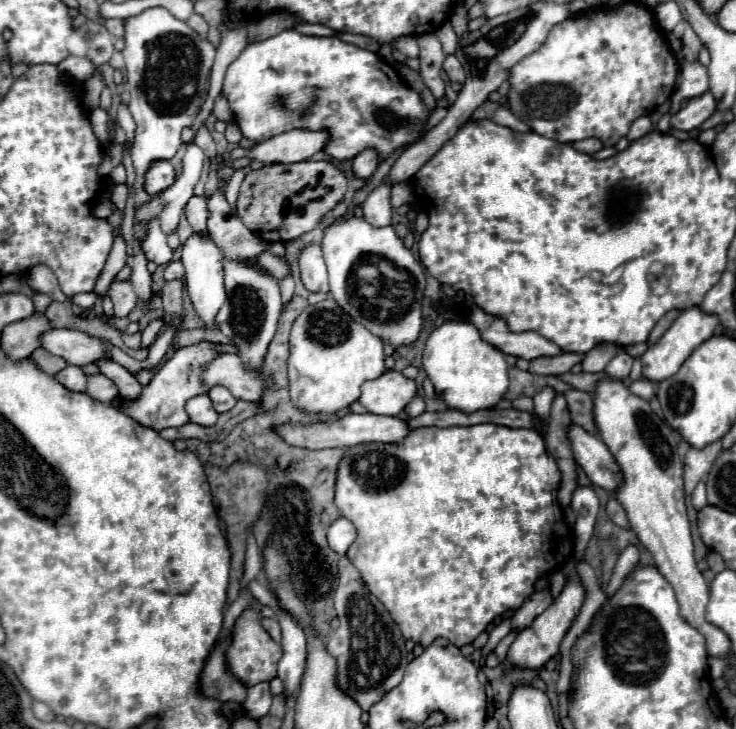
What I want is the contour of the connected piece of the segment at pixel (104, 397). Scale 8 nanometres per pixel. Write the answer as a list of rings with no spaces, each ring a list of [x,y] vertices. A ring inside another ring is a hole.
[[[90,374],[86,394],[98,402],[110,404],[118,396],[118,388],[112,380],[108,380],[104,374]]]

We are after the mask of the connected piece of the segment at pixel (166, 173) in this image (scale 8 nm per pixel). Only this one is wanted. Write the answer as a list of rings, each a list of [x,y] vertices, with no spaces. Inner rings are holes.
[[[160,160],[160,162],[154,162],[150,166],[150,170],[146,172],[144,188],[148,194],[156,196],[156,194],[164,192],[168,186],[172,186],[174,180],[176,180],[176,172],[174,172],[172,164],[166,160]]]

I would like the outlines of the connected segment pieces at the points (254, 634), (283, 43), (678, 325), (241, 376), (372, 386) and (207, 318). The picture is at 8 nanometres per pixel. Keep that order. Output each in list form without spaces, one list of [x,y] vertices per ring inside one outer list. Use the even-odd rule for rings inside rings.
[[[248,610],[242,612],[242,616],[234,624],[234,640],[226,654],[232,674],[238,676],[248,686],[276,678],[276,666],[278,660],[282,658],[282,646],[270,638],[270,634],[260,626],[258,620],[260,620],[258,612],[248,612]]]
[[[282,30],[280,34],[276,34],[276,36],[268,38],[268,40],[248,44],[248,46],[244,48],[244,52],[228,66],[228,72],[226,72],[226,78],[224,78],[224,90],[222,90],[222,94],[224,94],[224,98],[230,102],[230,110],[232,110],[234,116],[236,116],[236,124],[240,126],[240,130],[242,130],[242,134],[244,134],[246,138],[250,138],[250,140],[254,140],[254,142],[262,142],[262,140],[268,140],[268,138],[272,138],[272,136],[276,136],[276,134],[282,134],[282,132],[286,132],[286,130],[292,130],[292,128],[308,128],[308,130],[328,128],[328,132],[332,134],[332,140],[330,140],[330,144],[328,144],[324,150],[326,150],[326,152],[330,154],[330,158],[334,158],[334,160],[352,160],[356,154],[360,154],[360,152],[362,152],[364,148],[368,148],[368,146],[376,148],[378,154],[380,154],[380,158],[386,158],[386,156],[392,154],[394,148],[418,140],[418,138],[424,134],[424,124],[426,124],[426,120],[428,120],[428,112],[424,110],[420,96],[418,96],[410,86],[406,86],[404,80],[400,80],[398,72],[396,72],[390,64],[386,64],[384,60],[380,60],[378,54],[374,54],[374,52],[370,52],[370,50],[364,50],[364,48],[358,48],[358,46],[354,46],[354,44],[342,42],[340,38],[334,38],[334,36],[332,36],[332,38],[304,36],[304,34],[296,32],[296,30]],[[306,86],[316,86],[316,88],[322,90],[322,92],[318,94],[316,102],[312,104],[312,108],[310,108],[304,116],[298,116],[298,114],[288,112],[286,108],[282,108],[282,104],[280,104],[280,96],[282,96],[282,94],[288,94],[288,92],[294,92],[294,90],[298,90],[298,88],[306,88]]]
[[[690,306],[682,310],[678,318],[672,322],[672,326],[668,328],[668,332],[658,340],[658,344],[648,348],[648,352],[644,352],[642,356],[644,378],[652,382],[662,382],[664,378],[670,378],[672,374],[676,374],[676,370],[680,370],[682,362],[692,354],[692,350],[696,350],[704,340],[708,340],[714,334],[716,326],[718,326],[716,318],[712,318],[712,314],[704,314],[700,306]]]
[[[238,354],[216,356],[200,374],[204,386],[226,386],[236,398],[258,402],[266,388],[266,378],[262,372],[246,372],[242,368]]]
[[[386,370],[380,378],[364,382],[358,402],[372,414],[400,416],[406,404],[416,396],[418,386],[402,372]]]
[[[192,234],[182,244],[182,264],[186,270],[184,282],[188,288],[188,296],[192,300],[196,316],[204,322],[206,328],[218,328],[216,326],[216,314],[220,312],[220,306],[226,302],[226,290],[224,290],[224,256],[220,254],[220,248],[212,244],[208,238],[200,234]]]

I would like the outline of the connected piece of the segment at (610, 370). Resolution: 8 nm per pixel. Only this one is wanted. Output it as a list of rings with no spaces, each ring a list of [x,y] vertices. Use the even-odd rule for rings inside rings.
[[[620,350],[620,352],[608,362],[608,366],[604,368],[604,372],[606,372],[610,378],[624,380],[624,378],[628,378],[628,374],[630,374],[630,370],[632,370],[632,362],[634,362],[634,358],[632,358],[628,352]]]

